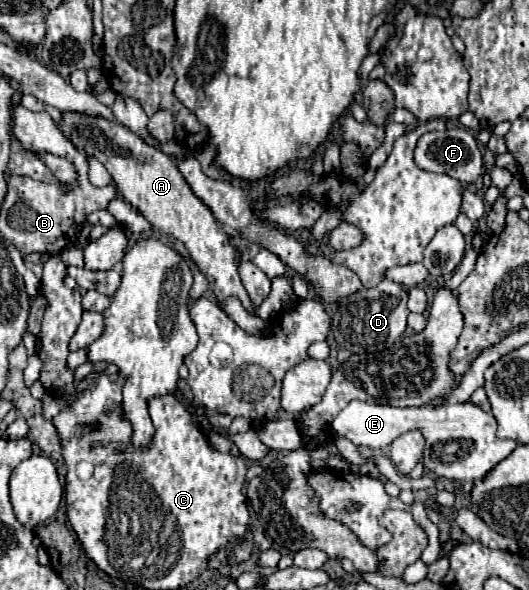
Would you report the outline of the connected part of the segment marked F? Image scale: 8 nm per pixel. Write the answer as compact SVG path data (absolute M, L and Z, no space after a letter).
M447 128L443 132L429 132L419 138L415 148L415 164L427 172L449 174L461 184L471 184L479 178L483 168L483 158L475 136L467 128Z

